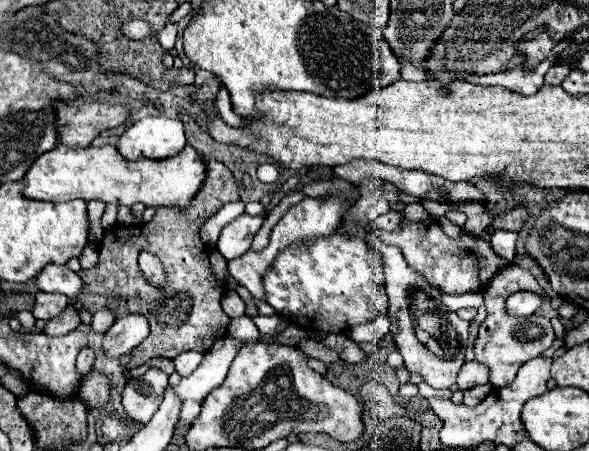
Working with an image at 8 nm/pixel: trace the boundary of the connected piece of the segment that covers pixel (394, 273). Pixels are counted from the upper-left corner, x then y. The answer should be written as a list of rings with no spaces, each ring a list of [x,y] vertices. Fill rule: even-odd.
[[[375,242],[375,248],[383,254],[385,264],[385,286],[389,296],[389,318],[391,318],[391,334],[397,346],[397,352],[403,356],[405,368],[411,374],[419,374],[429,386],[433,388],[451,388],[453,380],[457,378],[457,372],[461,364],[465,362],[465,350],[467,350],[467,330],[469,322],[461,320],[455,312],[447,310],[447,306],[441,300],[441,292],[437,292],[433,286],[423,284],[421,276],[417,276],[401,256],[399,248]],[[417,324],[425,324],[431,338],[437,340],[441,352],[435,354],[427,348],[427,344],[417,340]]]

